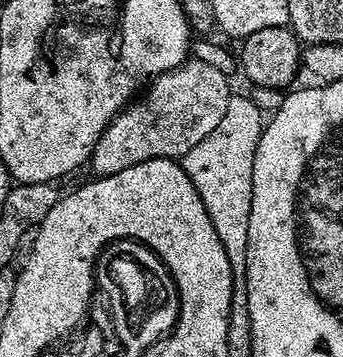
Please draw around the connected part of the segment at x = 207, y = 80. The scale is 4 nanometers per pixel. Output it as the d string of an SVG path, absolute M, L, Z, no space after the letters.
M188 58L160 72L146 85L147 93L145 88L142 95L111 116L110 123L99 132L89 155L89 168L95 171L92 173L96 177L108 176L146 160L181 158L189 154L221 122L229 95L227 80L218 68L209 66L206 58Z

